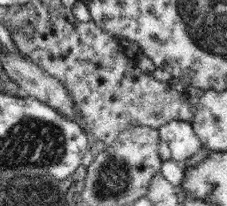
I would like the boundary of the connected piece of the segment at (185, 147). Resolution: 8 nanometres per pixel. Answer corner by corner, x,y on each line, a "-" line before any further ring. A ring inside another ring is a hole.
171,120
158,128
159,137
167,143
172,153
172,159
182,164
188,157
194,156
202,143
197,137
191,123
181,120

